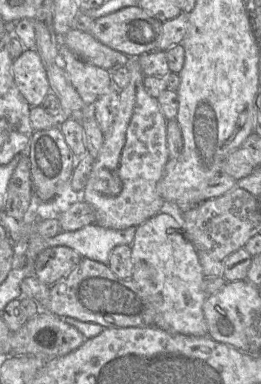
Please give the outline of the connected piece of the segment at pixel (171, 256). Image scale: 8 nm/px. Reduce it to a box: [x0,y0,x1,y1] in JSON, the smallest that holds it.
[131,213,208,336]

